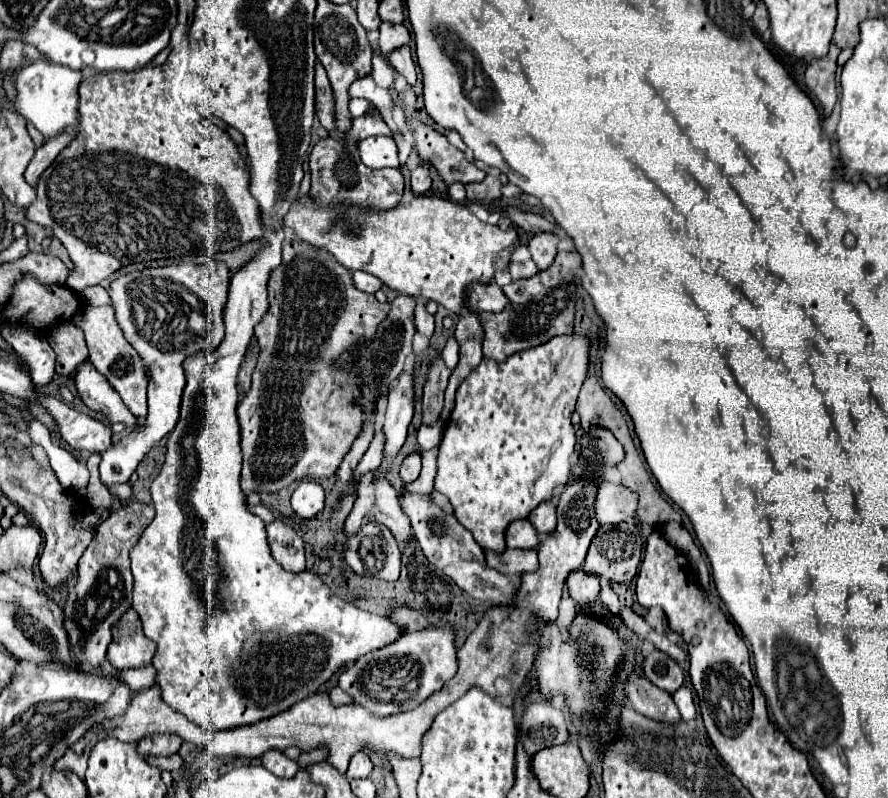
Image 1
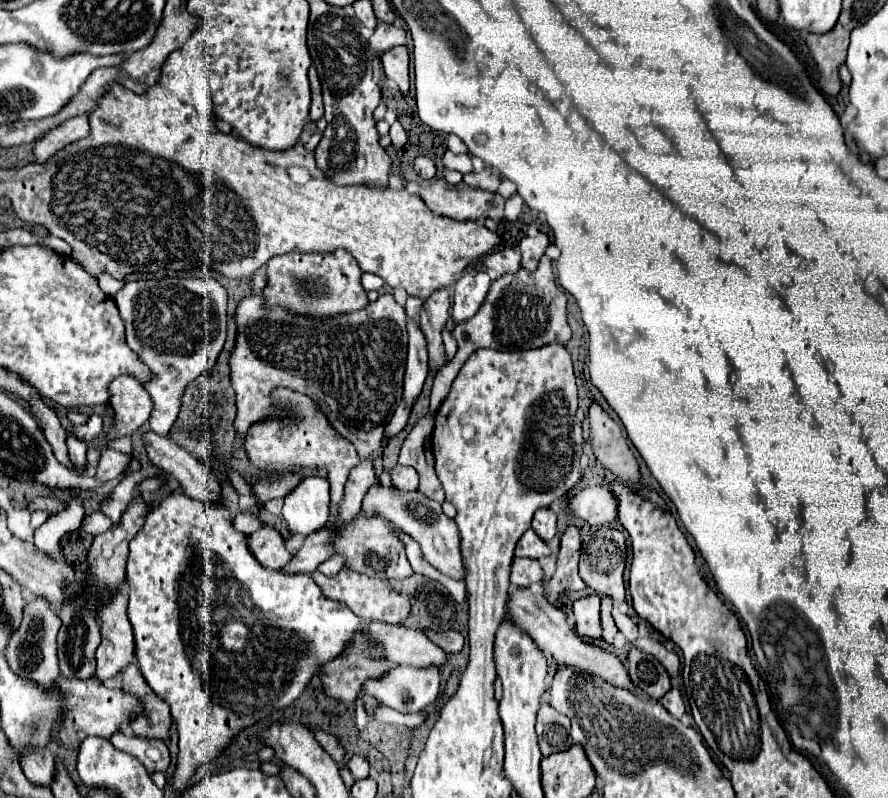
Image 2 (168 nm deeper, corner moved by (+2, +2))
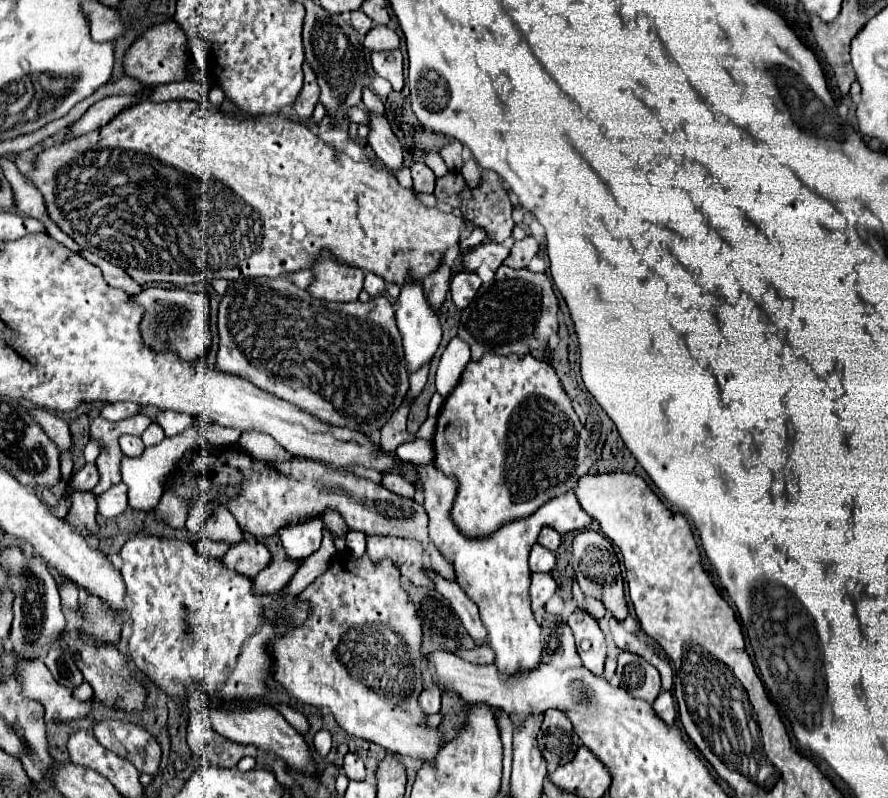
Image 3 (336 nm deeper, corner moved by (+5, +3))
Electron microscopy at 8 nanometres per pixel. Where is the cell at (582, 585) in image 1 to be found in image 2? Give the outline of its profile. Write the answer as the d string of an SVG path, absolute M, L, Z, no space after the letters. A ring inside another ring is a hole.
M592 593L574 601L574 617L576 617L576 633L584 639L602 639L600 625L600 595Z

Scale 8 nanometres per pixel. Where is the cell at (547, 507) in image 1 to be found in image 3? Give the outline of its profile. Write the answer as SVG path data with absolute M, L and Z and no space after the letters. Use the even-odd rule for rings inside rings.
M545 526L545 528L541 528L541 532L539 532L539 540L537 540L541 546L545 546L547 550L557 550L559 548L559 544L561 544L561 536L559 536L559 532L557 530L553 530L553 528L549 528L549 526Z

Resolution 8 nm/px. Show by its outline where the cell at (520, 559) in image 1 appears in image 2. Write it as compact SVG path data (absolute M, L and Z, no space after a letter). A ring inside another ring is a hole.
M516 557L512 561L512 573L510 573L510 583L514 587L530 587L532 583L542 583L546 581L544 573L542 573L542 567L536 559L520 559Z

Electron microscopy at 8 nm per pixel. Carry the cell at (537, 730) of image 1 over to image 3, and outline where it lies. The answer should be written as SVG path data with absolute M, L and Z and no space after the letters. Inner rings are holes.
M545 710L537 736L539 750L549 764L565 764L573 758L573 726L561 710Z

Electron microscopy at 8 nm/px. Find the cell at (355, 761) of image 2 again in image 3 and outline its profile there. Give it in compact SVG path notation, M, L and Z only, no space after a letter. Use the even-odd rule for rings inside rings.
M347 754L343 762L343 772L349 780L365 780L365 764L357 754Z

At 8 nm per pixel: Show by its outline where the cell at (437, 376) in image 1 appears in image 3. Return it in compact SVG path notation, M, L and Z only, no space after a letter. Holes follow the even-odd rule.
M441 264L435 274L429 274L429 278L423 280L423 292L429 296L427 300L435 312L441 312L445 296L449 292L449 284L451 284L451 270L447 264Z

